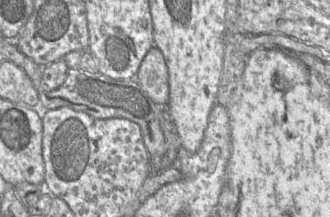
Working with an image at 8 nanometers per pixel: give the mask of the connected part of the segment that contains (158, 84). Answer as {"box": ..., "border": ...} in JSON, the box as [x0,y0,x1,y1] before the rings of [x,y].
{"box":[135,46,169,104],"border":[[[153,46],[143,58],[135,79],[148,96],[157,104],[169,102],[168,68],[162,52]]]}

